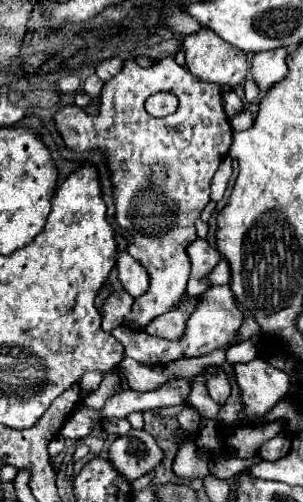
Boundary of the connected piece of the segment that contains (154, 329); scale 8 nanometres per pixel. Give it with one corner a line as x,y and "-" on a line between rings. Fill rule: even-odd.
185,295
171,311
155,317
147,327
145,333
153,337
163,337
169,341
179,341
185,335
185,325
195,307
199,305
199,297

